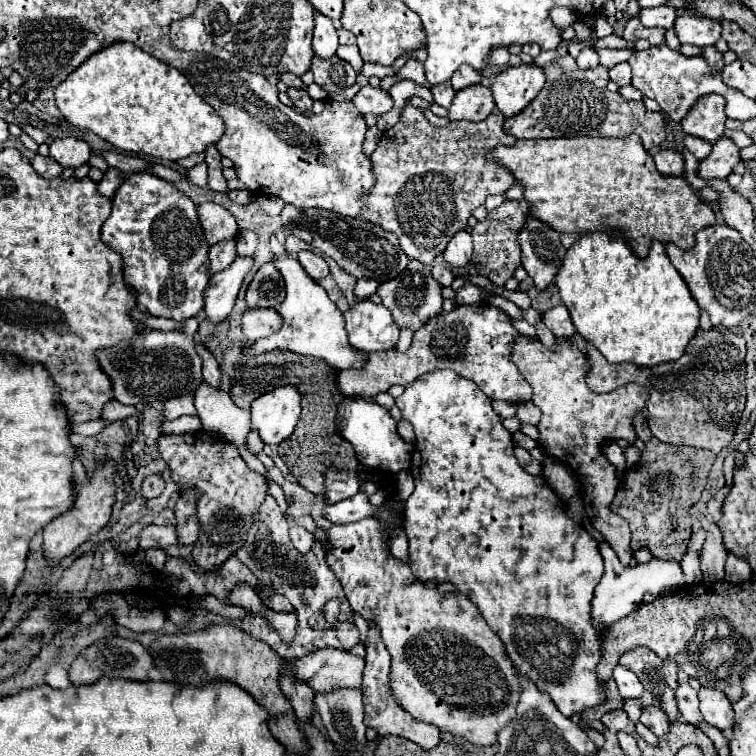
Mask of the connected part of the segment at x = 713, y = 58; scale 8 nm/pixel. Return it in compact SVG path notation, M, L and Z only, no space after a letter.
M707 46L701 50L701 56L705 56L705 60L709 62L711 68L717 68L717 70L723 70L723 54L715 48L715 46Z

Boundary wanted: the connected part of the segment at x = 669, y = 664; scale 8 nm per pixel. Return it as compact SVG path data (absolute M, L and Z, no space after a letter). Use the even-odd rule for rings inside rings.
M663 660L663 674L665 674L665 680L671 690L677 688L677 672L679 672L679 668L673 660Z

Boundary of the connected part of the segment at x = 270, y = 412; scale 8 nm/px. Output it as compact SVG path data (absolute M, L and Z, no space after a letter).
M295 386L275 388L251 404L251 430L259 434L263 444L277 446L289 434L301 414L301 394Z

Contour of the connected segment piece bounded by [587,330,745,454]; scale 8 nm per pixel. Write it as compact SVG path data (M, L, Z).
M699 330L679 360L655 368L611 364L595 346L587 344L587 358L591 364L587 384L593 392L611 392L629 382L651 386L651 396L647 400L651 432L661 442L673 446L707 448L719 454L733 440L745 408L745 338L733 333Z

